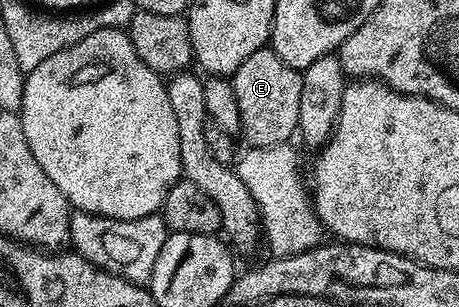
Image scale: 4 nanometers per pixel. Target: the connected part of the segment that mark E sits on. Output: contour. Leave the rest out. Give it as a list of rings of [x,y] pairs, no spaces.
[[[270,46],[257,49],[257,53],[241,61],[230,81],[233,93],[237,93],[237,109],[241,109],[241,135],[250,146],[281,145],[298,132],[302,80],[302,74],[285,65]]]

